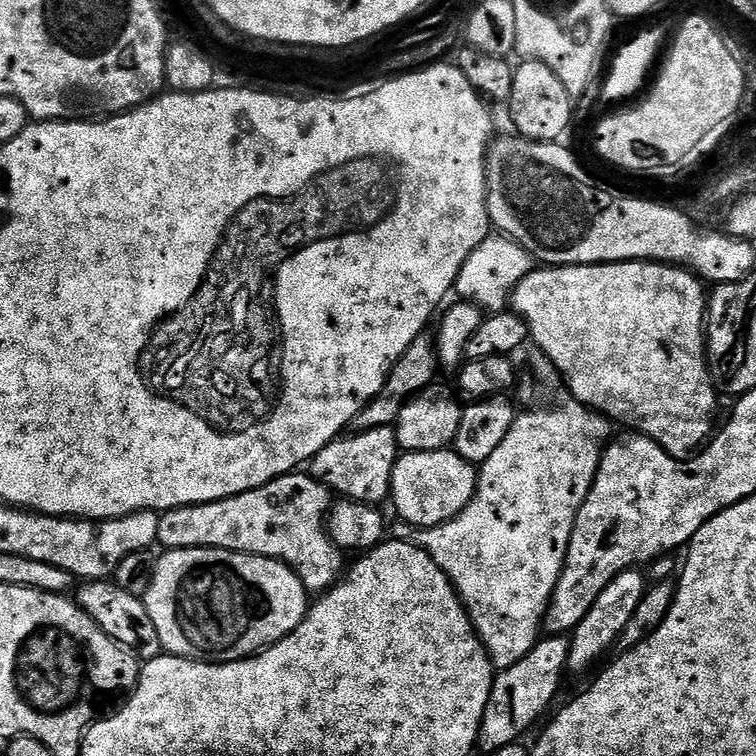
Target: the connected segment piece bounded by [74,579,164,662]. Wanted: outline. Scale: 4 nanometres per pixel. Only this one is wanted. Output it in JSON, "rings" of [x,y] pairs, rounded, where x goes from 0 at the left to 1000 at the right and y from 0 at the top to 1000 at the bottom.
{"rings":[[[147,766],[114,767],[98,783],[101,800],[134,831],[147,847],[153,847],[169,858],[181,873],[194,876],[209,870],[217,862],[214,849],[209,844],[209,833],[198,819],[198,807],[193,807],[187,790],[161,780]]]}

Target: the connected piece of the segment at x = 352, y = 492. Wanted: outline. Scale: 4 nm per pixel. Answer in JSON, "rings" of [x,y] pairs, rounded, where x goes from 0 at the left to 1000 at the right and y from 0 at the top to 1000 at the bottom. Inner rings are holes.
{"rings":[[[522,565],[496,566],[470,574],[455,574],[439,582],[410,610],[410,628],[422,640],[429,640],[446,657],[456,661],[471,661],[476,667],[507,668],[515,660],[519,648],[519,623],[526,607],[526,589],[524,585]]]}

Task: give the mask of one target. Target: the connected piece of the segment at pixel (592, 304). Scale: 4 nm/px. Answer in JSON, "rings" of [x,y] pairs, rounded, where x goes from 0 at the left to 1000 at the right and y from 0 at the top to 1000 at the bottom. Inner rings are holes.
{"rings":[[[825,344],[821,349],[754,349],[750,352],[714,352],[677,386],[676,411],[689,418],[698,433],[702,454],[710,455],[720,464],[720,471],[741,491],[746,508],[751,512],[750,522],[772,534],[784,545],[794,546],[806,557],[816,556],[827,561],[827,567],[848,577],[858,577],[881,595],[881,601],[896,606],[910,606],[917,602],[943,575],[942,549],[947,545],[950,520],[942,505],[942,493],[937,491],[934,475],[934,381],[925,365],[911,360],[909,353],[893,349],[869,349],[860,344]]]}

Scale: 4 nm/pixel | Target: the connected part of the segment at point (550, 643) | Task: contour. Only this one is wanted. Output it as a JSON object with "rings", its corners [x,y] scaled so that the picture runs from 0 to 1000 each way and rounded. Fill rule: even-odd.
{"rings":[[[721,840],[710,847],[696,870],[655,890],[648,923],[643,929],[643,939],[635,956],[634,993],[649,997],[653,992],[664,992],[664,987],[681,984],[693,976],[688,974],[696,972],[714,951],[721,951],[720,940],[734,929],[735,919],[741,915],[741,903],[751,889],[751,849],[750,840]]]}

